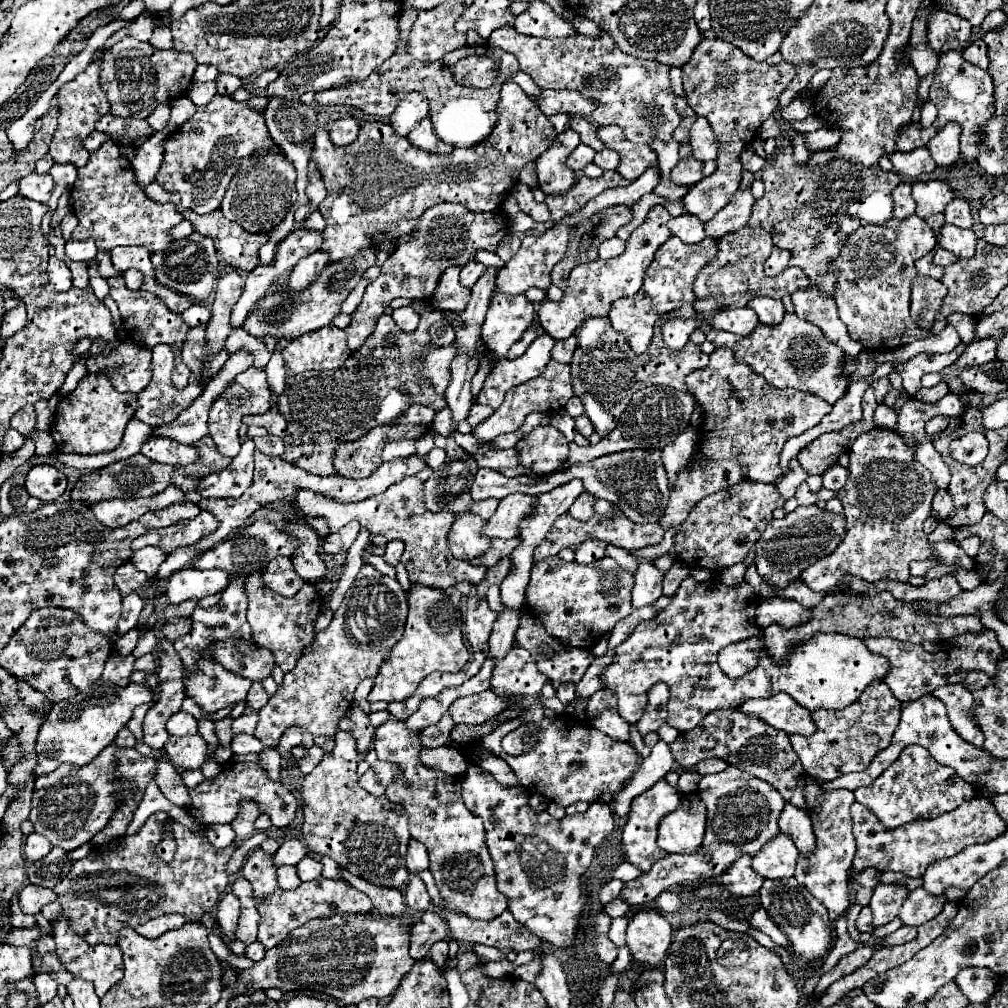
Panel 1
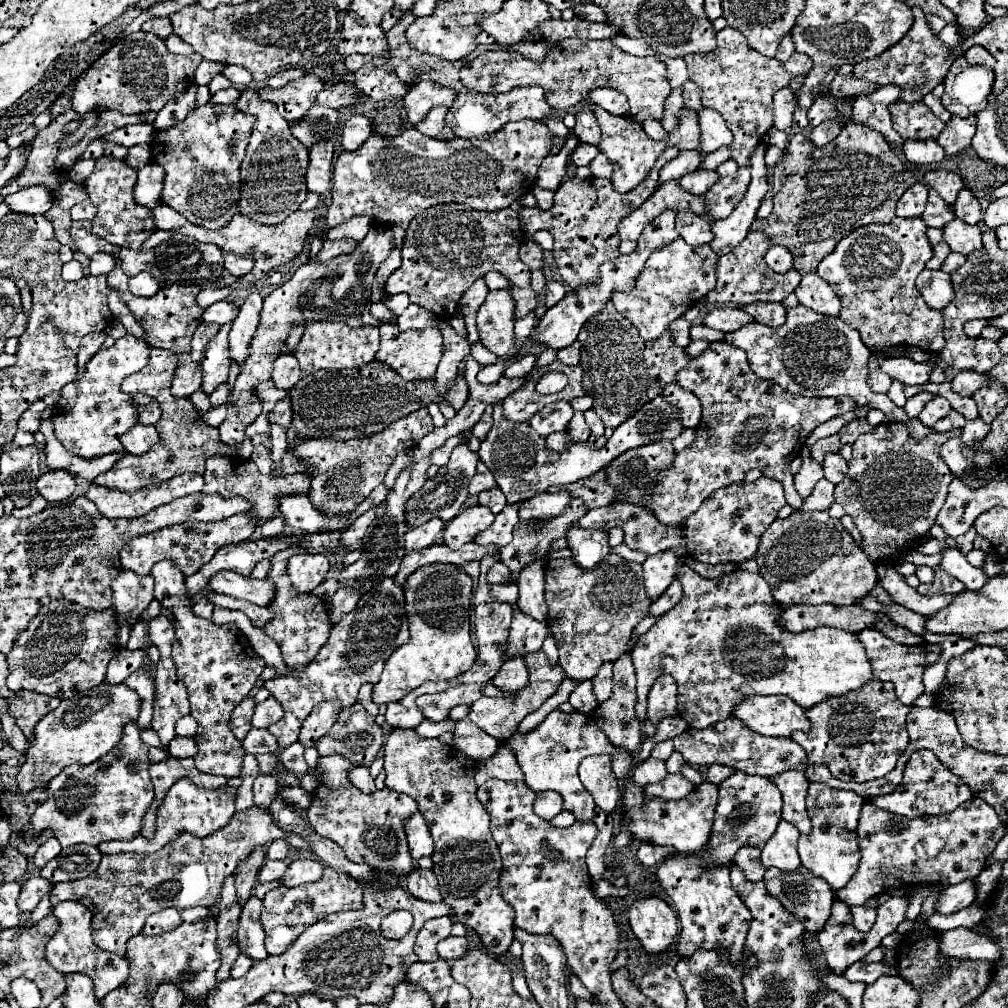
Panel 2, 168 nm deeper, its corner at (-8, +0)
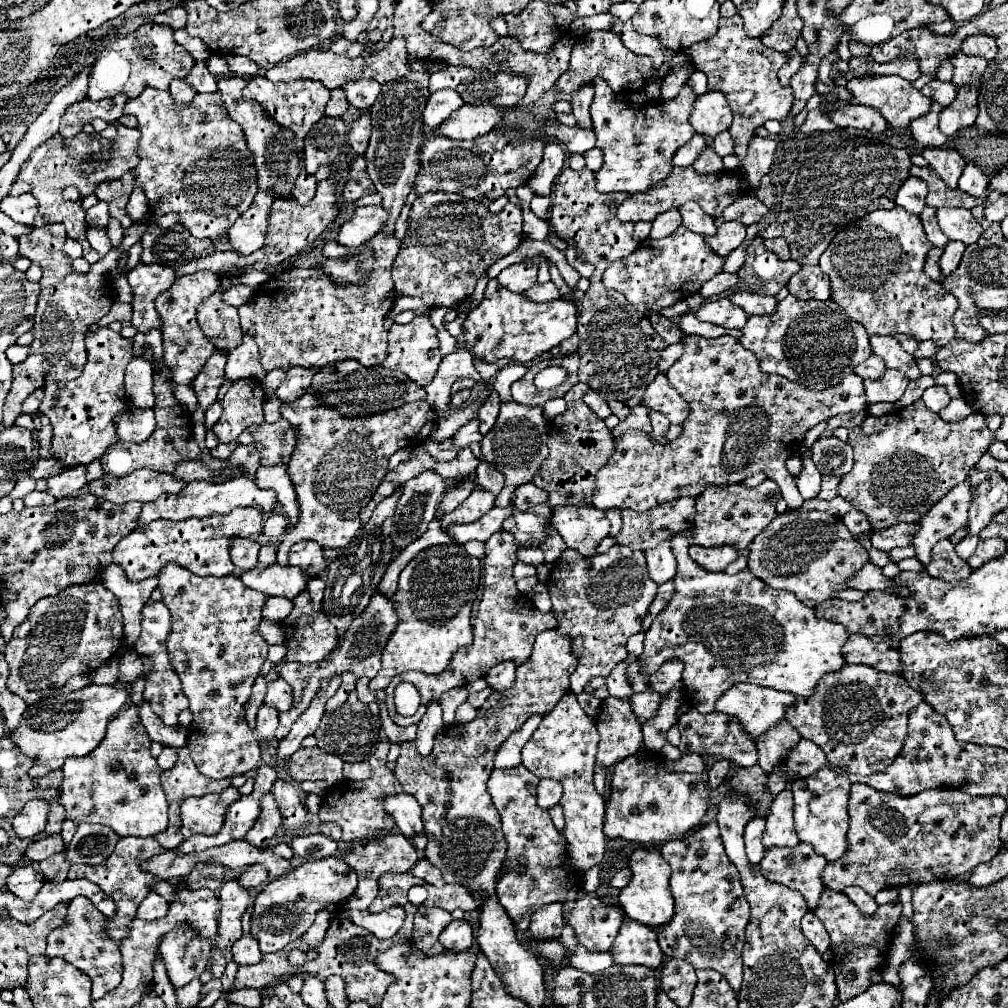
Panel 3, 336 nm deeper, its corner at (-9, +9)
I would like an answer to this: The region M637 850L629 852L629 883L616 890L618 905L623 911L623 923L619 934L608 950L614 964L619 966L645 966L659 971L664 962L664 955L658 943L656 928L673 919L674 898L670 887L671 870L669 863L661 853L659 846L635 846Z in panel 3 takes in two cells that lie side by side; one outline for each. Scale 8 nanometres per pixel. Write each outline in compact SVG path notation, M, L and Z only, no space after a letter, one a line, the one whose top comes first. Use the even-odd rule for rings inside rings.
M635 846L637 850L629 852L628 869L629 883L616 890L618 905L629 918L637 920L651 928L663 926L673 919L674 898L670 887L671 870L669 863L661 853L659 846Z
M624 912L619 934L608 952L614 964L645 966L653 971L659 971L665 959L658 943L656 929L629 918Z

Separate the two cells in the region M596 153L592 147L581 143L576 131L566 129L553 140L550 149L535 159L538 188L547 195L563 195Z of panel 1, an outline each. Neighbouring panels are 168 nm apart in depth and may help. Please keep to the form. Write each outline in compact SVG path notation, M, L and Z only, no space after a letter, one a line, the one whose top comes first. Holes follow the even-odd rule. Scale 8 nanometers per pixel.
M568 128L553 140L550 149L535 159L538 188L543 193L563 195L577 181L578 173L568 168L567 159L580 142L580 135Z
M579 143L578 147L572 151L567 159L568 168L572 171L580 174L584 167L587 167L588 163L593 161L597 151L594 151L592 147L588 147L585 143Z

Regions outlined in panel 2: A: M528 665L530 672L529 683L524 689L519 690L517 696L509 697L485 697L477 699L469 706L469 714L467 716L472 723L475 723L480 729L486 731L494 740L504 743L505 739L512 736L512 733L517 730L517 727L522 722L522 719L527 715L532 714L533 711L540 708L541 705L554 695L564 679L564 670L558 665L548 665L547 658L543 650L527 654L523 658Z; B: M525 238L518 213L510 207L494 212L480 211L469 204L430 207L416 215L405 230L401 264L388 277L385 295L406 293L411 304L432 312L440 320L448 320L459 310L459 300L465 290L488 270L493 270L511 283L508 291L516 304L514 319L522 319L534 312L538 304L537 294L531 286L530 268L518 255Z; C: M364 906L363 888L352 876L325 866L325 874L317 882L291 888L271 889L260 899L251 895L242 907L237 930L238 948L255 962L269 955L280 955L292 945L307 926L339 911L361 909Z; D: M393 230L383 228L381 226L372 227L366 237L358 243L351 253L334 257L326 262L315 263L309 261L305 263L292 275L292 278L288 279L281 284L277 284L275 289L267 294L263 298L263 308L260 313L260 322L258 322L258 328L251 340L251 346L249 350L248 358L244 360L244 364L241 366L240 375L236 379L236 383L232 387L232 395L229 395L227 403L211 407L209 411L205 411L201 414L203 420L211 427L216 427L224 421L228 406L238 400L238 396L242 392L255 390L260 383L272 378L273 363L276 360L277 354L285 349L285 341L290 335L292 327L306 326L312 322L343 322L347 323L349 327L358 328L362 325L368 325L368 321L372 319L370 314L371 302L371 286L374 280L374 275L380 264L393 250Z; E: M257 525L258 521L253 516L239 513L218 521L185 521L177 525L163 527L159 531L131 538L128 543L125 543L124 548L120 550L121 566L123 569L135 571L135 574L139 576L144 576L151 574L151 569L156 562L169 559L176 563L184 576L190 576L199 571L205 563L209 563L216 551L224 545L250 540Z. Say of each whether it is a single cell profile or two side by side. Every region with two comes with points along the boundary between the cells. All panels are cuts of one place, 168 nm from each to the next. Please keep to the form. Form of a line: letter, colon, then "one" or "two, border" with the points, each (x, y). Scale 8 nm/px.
A: one
B: one
C: two, border (263, 899), (260, 921), (264, 931), (264, 947), (268, 953)
D: one
E: one

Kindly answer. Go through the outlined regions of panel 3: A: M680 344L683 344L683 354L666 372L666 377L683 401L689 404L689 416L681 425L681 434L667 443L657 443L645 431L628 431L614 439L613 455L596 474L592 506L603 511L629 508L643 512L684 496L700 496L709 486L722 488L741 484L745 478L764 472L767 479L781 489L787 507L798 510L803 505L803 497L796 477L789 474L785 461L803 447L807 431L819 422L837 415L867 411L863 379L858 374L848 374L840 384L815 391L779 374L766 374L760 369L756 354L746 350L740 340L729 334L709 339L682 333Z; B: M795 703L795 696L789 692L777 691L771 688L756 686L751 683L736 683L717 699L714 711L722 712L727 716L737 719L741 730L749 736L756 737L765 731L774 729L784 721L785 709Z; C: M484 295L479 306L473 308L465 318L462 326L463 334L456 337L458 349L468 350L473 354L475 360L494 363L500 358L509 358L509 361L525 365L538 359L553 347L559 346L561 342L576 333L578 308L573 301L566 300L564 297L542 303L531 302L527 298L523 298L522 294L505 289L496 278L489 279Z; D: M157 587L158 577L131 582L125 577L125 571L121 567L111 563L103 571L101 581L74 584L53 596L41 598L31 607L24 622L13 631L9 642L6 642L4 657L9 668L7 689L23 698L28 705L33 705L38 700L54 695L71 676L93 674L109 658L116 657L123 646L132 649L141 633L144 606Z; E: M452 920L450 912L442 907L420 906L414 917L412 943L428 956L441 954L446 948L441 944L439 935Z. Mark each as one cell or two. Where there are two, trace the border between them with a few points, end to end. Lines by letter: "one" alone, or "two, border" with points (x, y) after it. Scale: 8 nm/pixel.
A: one
B: one
C: one
D: two, border (100, 582), (116, 597), (118, 602), (123, 622), (123, 645)
E: one

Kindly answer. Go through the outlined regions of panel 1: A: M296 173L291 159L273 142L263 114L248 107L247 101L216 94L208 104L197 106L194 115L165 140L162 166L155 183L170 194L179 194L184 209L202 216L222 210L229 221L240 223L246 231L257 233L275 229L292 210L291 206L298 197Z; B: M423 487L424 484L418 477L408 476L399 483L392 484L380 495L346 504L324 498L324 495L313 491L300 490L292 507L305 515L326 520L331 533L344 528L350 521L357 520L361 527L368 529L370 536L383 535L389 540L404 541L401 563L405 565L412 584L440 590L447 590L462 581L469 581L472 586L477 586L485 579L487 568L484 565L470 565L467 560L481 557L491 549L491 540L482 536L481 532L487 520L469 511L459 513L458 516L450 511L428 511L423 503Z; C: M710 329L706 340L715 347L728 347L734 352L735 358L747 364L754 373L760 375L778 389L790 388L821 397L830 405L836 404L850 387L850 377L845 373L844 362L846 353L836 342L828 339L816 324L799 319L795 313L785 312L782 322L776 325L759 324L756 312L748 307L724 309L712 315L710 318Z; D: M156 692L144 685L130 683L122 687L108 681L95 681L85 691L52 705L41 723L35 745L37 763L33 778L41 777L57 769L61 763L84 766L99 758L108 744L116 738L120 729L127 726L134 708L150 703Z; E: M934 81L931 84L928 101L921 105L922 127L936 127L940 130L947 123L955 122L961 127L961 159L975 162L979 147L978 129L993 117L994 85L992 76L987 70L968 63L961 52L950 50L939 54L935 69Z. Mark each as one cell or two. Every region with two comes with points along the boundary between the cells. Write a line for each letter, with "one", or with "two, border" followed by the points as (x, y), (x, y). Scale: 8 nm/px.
A: two, border (275, 144), (266, 150), (253, 151), (240, 161), (222, 197), (221, 209)
B: two, border (455, 516), (448, 527), (446, 535), (447, 546), (457, 558), (466, 560)
C: two, border (758, 323), (745, 335), (712, 328)
D: one
E: two, border (929, 99), (936, 109), (933, 125)

